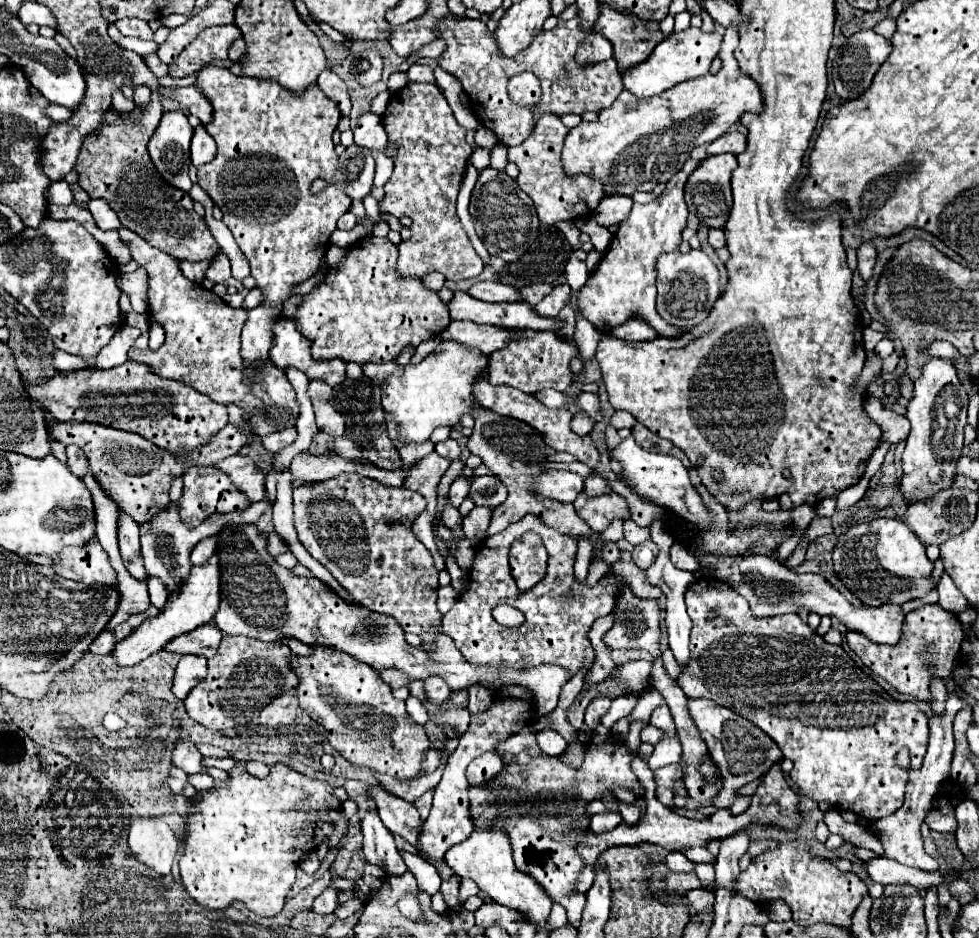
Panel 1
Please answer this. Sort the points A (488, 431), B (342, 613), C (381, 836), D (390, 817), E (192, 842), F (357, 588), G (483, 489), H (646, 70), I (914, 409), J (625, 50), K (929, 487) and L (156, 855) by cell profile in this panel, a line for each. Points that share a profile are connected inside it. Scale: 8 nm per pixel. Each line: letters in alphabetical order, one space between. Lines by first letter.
A
B
C
D
E
F
G
H
I K
J
L

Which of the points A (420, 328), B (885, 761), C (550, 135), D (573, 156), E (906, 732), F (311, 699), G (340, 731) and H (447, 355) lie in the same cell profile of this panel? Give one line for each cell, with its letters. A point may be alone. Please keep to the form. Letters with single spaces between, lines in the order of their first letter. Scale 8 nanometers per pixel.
A
B E
C
D
F G
H

